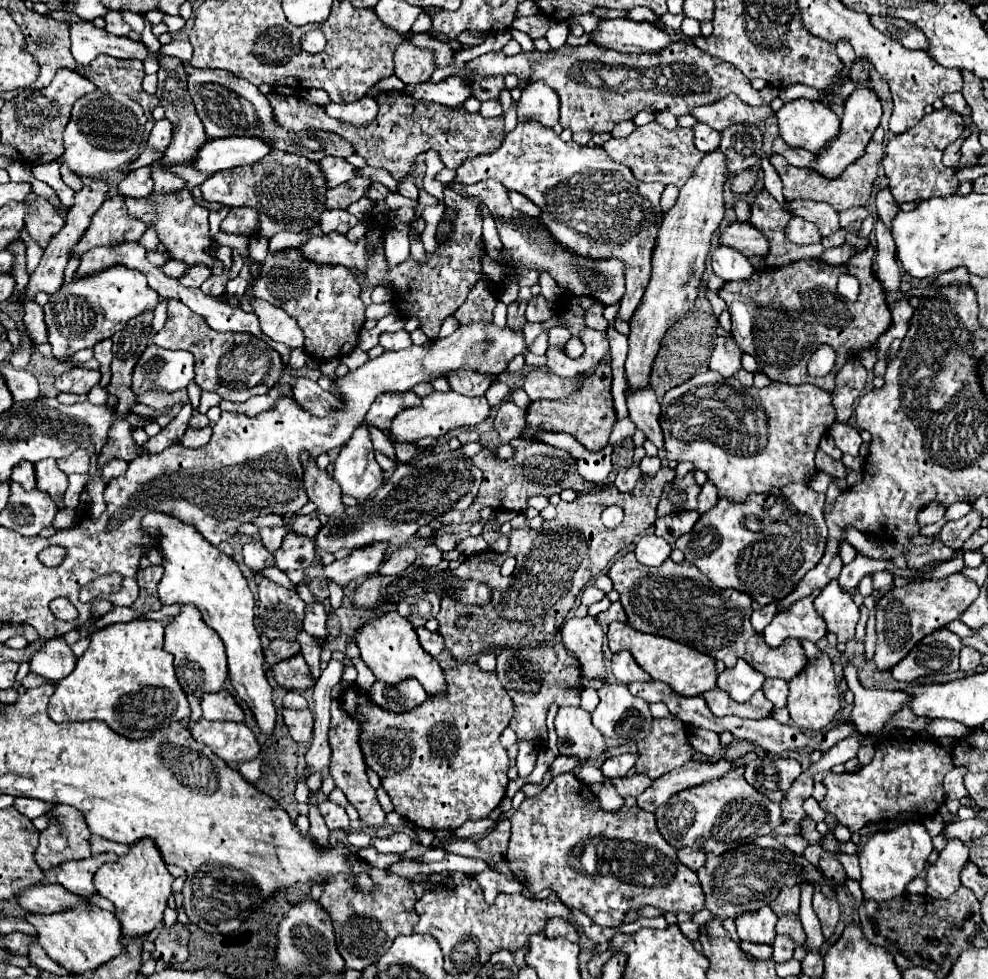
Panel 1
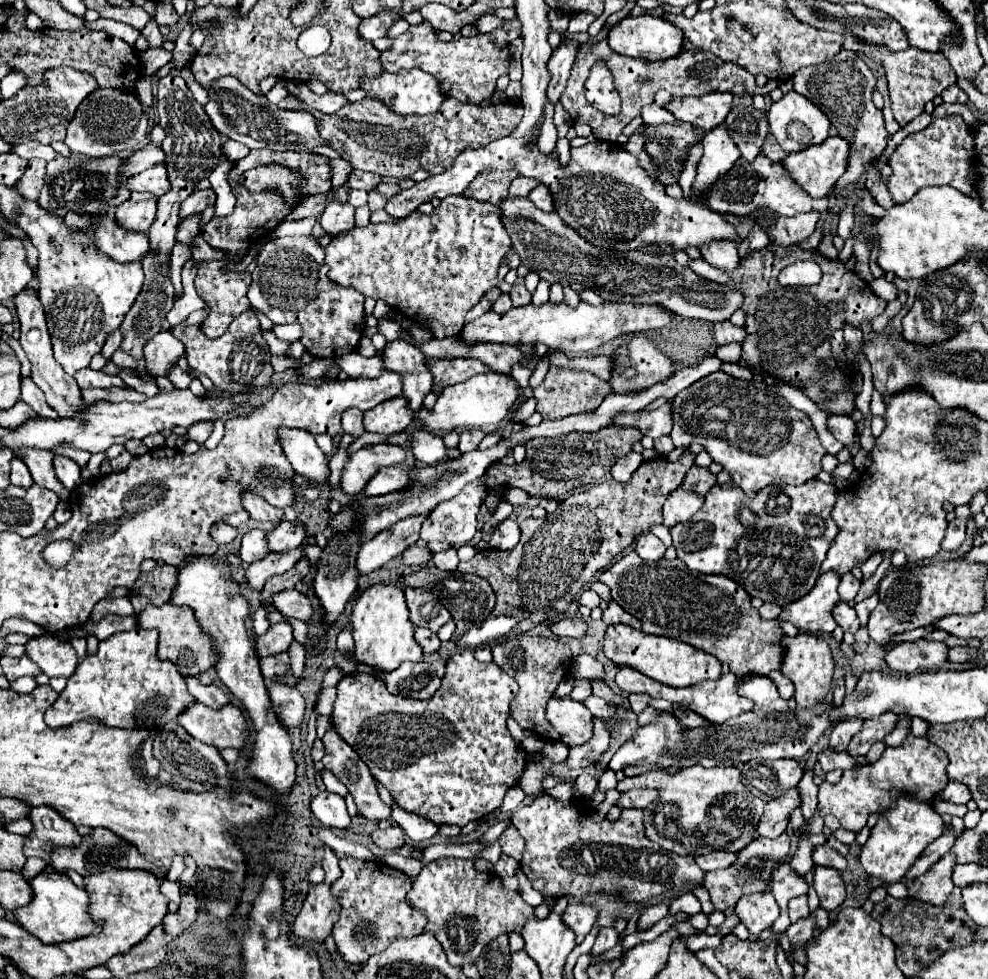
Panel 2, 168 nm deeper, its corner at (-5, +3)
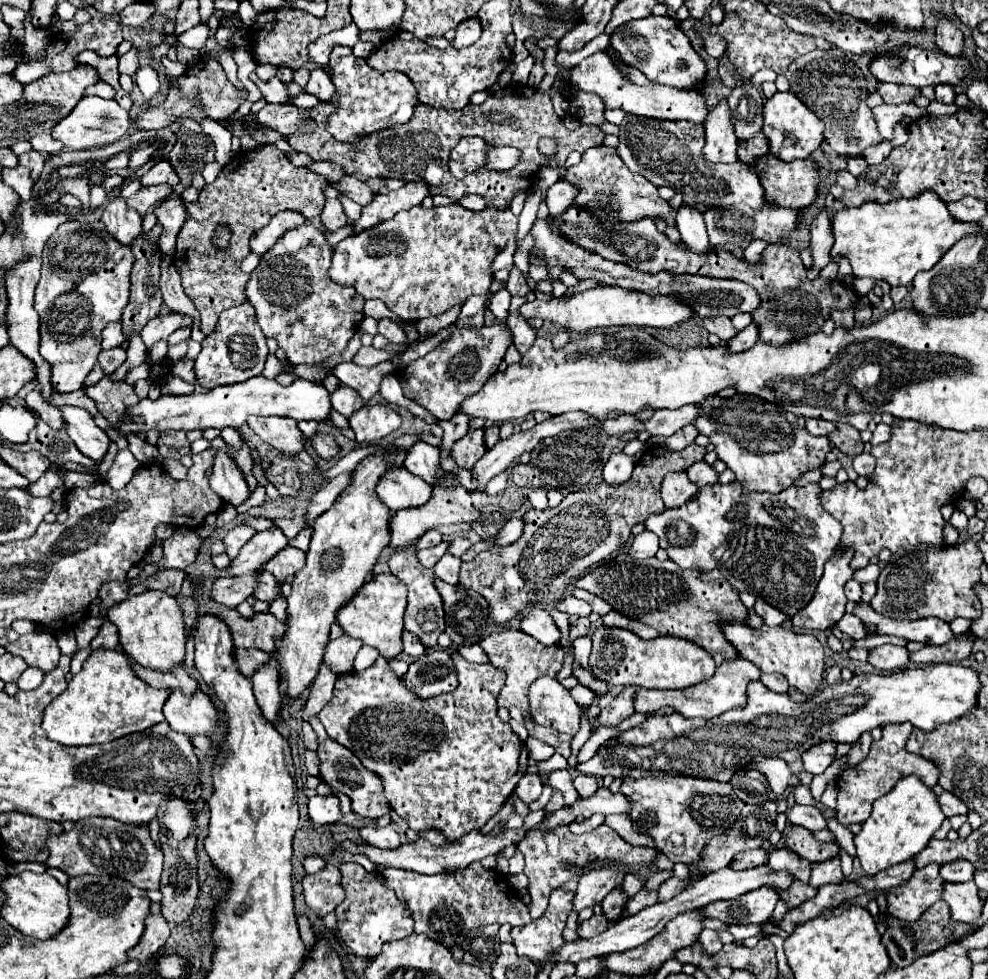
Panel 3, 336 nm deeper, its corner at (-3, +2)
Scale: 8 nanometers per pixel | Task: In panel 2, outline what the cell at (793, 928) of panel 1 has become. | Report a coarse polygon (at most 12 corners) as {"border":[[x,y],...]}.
{"border":[[807,896],[789,902],[789,920],[809,916]]}

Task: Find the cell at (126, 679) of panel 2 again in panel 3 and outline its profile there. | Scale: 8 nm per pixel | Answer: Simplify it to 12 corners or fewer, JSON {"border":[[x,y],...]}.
{"border":[[97,649],[55,697],[43,731],[109,743],[163,717],[165,689],[123,651]]}

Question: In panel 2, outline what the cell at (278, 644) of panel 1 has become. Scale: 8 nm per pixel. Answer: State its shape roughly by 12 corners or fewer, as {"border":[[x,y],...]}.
{"border":[[287,622],[271,624],[257,636],[257,656],[287,652],[293,628]]}

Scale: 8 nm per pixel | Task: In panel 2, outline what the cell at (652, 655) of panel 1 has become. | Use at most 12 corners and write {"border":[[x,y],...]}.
{"border":[[625,624],[603,654],[667,686],[717,680],[715,656]]}

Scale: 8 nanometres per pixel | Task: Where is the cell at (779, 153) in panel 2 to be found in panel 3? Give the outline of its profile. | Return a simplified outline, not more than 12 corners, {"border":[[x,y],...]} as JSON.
{"border":[[763,133],[739,141],[737,155],[745,163],[769,155]]}

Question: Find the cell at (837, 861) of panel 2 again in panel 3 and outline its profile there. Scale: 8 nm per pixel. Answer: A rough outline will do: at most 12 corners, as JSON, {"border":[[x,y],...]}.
{"border":[[791,827],[785,845],[797,855],[827,861],[837,843],[821,843],[805,827]]}

